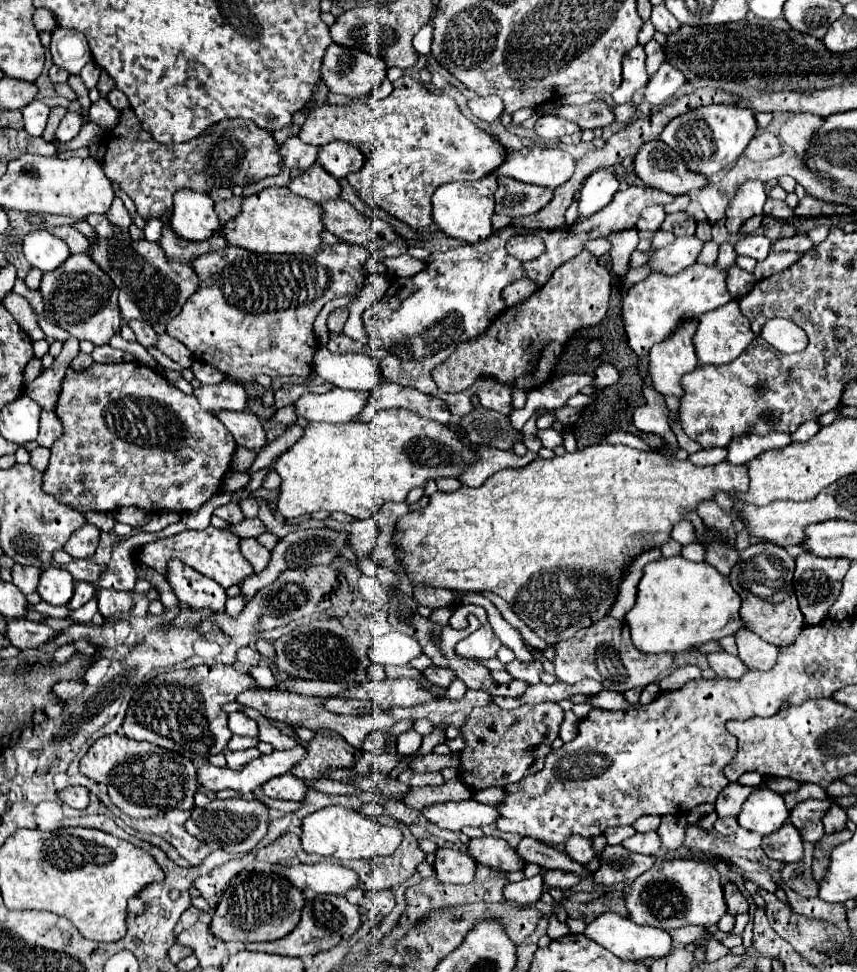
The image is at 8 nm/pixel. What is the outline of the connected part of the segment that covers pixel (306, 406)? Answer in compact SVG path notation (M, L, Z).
M333 387L323 395L307 393L299 401L295 401L297 415L307 421L321 423L351 423L367 405L369 391L349 391L341 387Z

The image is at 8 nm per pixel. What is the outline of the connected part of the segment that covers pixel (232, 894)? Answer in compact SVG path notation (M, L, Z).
M257 871L241 873L223 893L223 899L215 907L213 921L209 927L211 933L221 941L241 941L241 943L277 941L297 927L303 903L305 903L303 893L297 891L297 887L293 887L289 879L285 879L283 875Z

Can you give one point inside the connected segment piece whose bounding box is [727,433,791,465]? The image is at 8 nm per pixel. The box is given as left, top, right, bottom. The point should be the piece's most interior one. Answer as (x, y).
(744, 448)

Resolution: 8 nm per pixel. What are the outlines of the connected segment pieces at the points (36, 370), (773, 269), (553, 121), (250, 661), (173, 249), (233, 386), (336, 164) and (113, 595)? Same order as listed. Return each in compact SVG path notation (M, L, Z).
M33 357L29 363L27 363L27 367L25 367L25 371L23 371L23 379L25 379L25 383L29 383L29 381L33 381L39 373L43 371L43 365L41 365L41 359L37 359L37 357Z
M771 251L767 255L765 261L757 263L753 275L757 281L761 281L763 277L769 277L769 275L775 275L779 271L785 271L789 265L793 265L801 255L805 253L791 253L791 251Z
M555 115L539 117L539 121L535 125L535 133L545 141L557 141L563 135L573 135L577 131L581 131L581 127L575 121L569 121L569 119L563 119L563 117L555 117Z
M241 647L237 651L237 661L241 661L241 663L245 663L245 665L251 667L251 665L259 665L261 655L253 647Z
M171 211L161 215L163 231L161 231L161 241L159 241L159 245L163 247L163 251L169 259L189 263L203 253L211 253L215 249L227 247L227 241L221 235L219 237L215 235L215 237L211 237L207 241L201 241L201 243L189 243L187 239L177 239L177 235L173 235L173 229L169 229L169 215L171 215Z
M239 383L201 385L195 389L195 397L205 411L243 411L247 405L247 393Z
M333 141L321 147L319 159L317 159L325 171L329 171L335 179L343 179L353 171L359 171L365 163L361 151L357 147L343 143L343 141Z
M97 589L95 591L99 613L103 617L113 617L119 613L127 613L133 607L133 601L129 593L125 591L113 591L113 589Z

